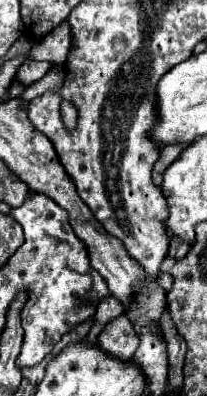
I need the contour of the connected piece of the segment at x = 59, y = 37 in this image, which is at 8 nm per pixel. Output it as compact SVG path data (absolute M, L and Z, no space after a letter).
M67 21L61 23L55 31L45 35L33 49L31 49L31 59L43 59L49 61L53 67L61 67L67 59L71 47L71 37L69 37L69 27Z

